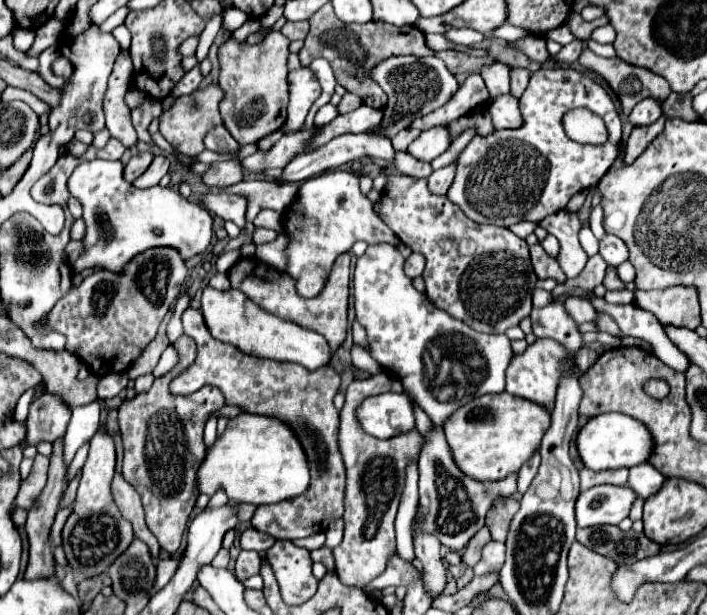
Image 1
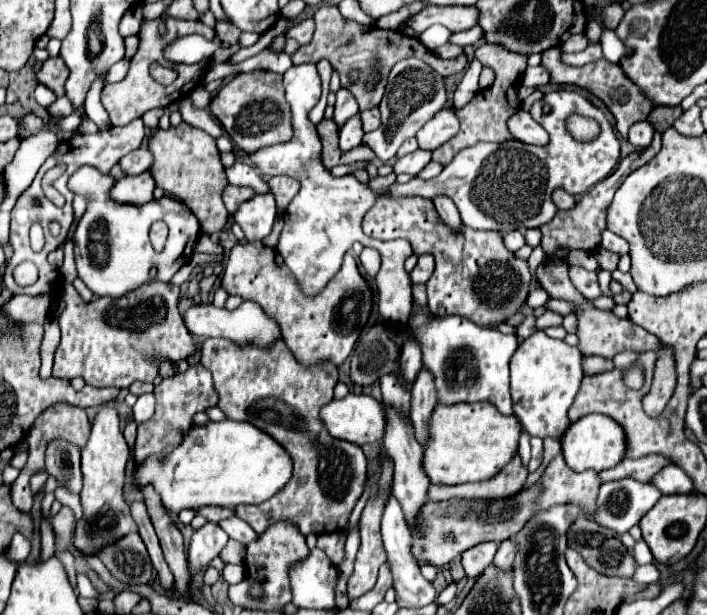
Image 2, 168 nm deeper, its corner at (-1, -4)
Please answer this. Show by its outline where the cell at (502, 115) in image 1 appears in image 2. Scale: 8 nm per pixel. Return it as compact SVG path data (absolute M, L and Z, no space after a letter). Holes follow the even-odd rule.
M519 110L517 114L513 114L507 120L507 126L511 130L511 134L525 142L525 144L535 144L535 146L545 146L549 142L549 134L545 134L545 130L533 120L533 116L527 110Z

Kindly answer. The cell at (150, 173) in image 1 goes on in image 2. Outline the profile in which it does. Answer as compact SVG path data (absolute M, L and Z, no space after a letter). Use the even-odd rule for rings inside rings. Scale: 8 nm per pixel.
M149 172L139 176L125 176L113 184L109 198L117 204L147 204L153 200L153 188L155 182Z

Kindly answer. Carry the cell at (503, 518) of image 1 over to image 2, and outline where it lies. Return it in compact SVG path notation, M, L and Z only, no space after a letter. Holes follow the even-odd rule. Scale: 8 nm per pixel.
M519 452L501 468L499 474L485 482L459 484L459 486L435 486L429 488L429 500L449 500L449 498L505 498L523 488L529 476L527 466L523 466Z

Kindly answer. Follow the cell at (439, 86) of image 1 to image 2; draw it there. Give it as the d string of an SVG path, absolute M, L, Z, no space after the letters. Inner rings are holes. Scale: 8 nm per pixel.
M417 58L401 60L391 70L389 80L387 80L387 88L385 88L385 96L379 104L383 124L379 130L367 132L363 136L363 144L367 144L377 154L377 158L381 162L391 162L397 154L397 148L405 140L413 138L423 128L423 124L435 112L439 112L445 104L447 104L447 90L445 90L443 76L439 76L423 60L417 60Z

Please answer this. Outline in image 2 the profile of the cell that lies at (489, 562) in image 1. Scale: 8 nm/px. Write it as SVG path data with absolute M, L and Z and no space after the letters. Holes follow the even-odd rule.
M483 542L465 550L465 554L461 554L461 564L465 574L469 578L477 578L491 564L497 548L499 548L497 542Z

